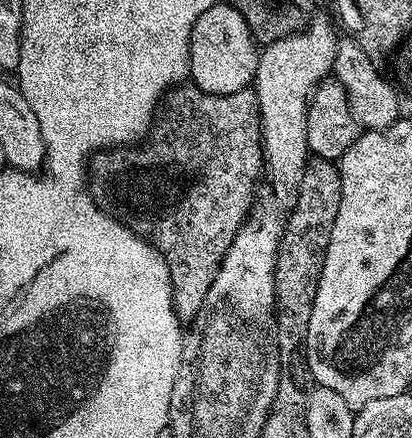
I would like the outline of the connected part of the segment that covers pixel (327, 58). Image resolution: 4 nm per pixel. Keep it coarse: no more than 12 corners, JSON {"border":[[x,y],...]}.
{"border":[[335,23],[258,55],[264,178],[297,191],[306,172],[306,110],[333,71]]}

